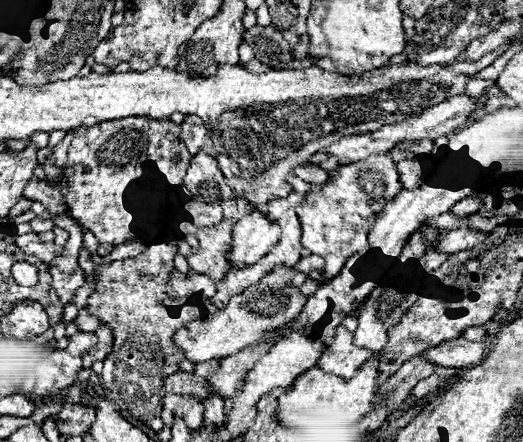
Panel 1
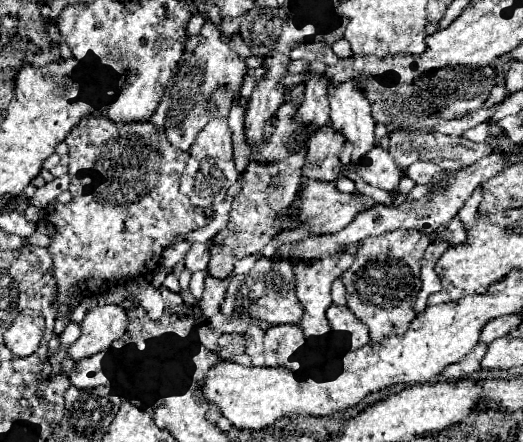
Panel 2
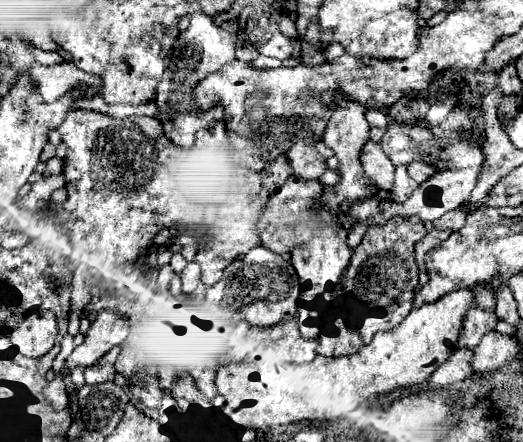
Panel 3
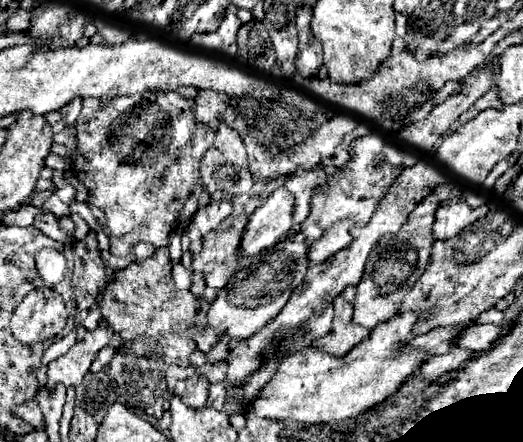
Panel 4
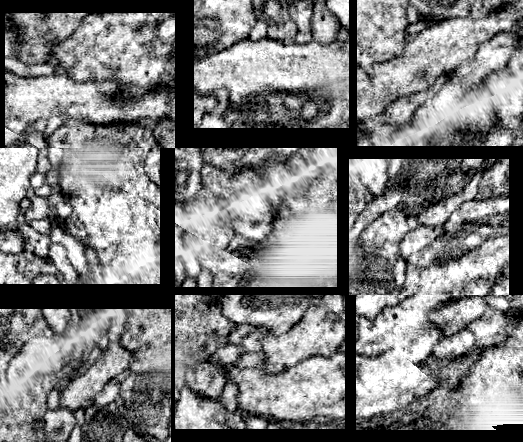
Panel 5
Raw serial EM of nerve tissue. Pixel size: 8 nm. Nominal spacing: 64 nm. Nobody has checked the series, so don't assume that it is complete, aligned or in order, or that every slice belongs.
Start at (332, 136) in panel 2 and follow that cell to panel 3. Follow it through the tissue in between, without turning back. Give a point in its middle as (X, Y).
(306, 162)

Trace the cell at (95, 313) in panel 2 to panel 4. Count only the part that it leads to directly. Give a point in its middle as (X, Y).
(69, 372)

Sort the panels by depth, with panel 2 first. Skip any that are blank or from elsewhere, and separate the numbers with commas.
2, 3, 5, 4, 1

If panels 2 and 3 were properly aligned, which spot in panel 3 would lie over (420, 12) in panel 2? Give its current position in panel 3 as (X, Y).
(416, 5)

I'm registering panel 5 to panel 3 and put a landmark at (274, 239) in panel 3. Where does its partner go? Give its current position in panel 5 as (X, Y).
(262, 225)

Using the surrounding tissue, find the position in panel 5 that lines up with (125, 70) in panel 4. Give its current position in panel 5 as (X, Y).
(97, 102)

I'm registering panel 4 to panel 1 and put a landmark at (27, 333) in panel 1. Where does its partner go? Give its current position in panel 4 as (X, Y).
(44, 333)

